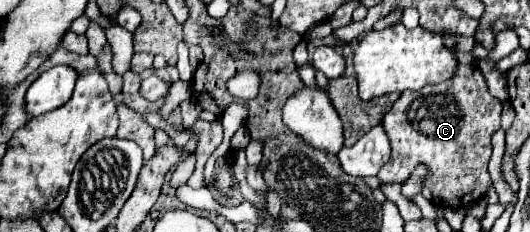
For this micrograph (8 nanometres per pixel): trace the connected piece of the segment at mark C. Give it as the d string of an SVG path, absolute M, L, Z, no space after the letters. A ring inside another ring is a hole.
M458 65L450 81L406 91L384 115L392 157L380 169L382 183L404 183L418 165L428 167L422 195L436 205L466 207L484 197L490 181L490 137L500 129L502 103L490 95L478 65Z

